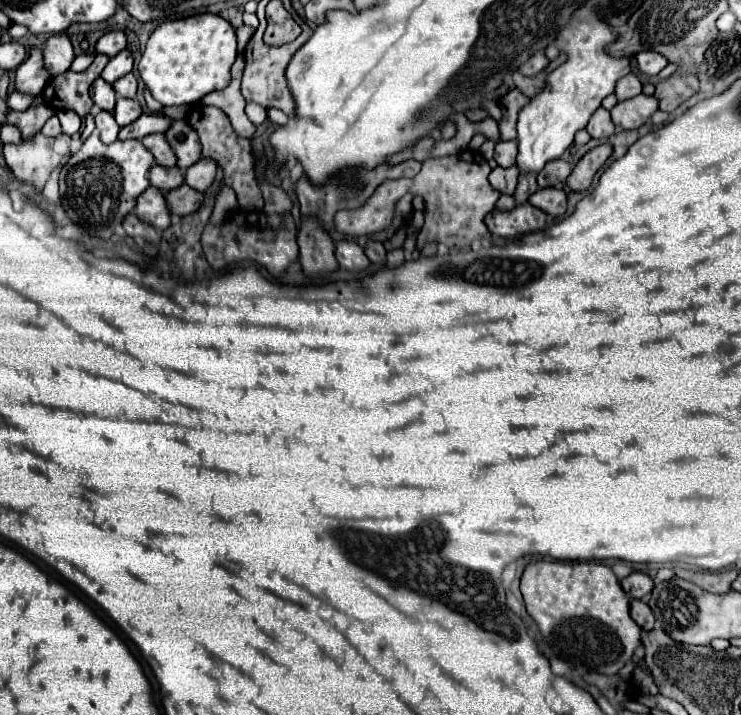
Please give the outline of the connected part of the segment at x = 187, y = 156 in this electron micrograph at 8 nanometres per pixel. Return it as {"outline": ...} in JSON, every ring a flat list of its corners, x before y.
{"outline":[[174,121,166,133,166,139,178,157,180,169,188,169,196,161,200,161,202,145,200,145,198,133,186,121]]}

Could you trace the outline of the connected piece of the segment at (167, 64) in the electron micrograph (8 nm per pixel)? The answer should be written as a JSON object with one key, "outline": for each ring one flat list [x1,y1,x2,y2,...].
{"outline":[[200,13,186,19,162,21,146,43,138,71,152,97,162,105,190,105,212,91,228,87,234,61,234,27,220,15]]}

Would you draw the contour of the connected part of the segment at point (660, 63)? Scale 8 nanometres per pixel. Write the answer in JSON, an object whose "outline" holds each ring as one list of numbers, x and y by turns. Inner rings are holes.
{"outline":[[642,51,636,55,636,59,638,59,638,67,644,75,658,75,668,65,664,55,660,55,656,51]]}

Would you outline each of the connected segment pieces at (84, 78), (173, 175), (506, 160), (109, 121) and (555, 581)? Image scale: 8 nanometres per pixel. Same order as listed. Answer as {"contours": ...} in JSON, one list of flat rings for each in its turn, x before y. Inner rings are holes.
{"contours":[[[98,53,94,63,86,71,82,71,82,73,66,71,58,77,52,77,42,93,44,103,48,107,52,107,54,111,72,109,80,117,86,117,94,105,94,101,90,99,90,85,96,77,100,77,108,59,110,57]],[[154,165,150,169,150,183,152,183,152,187,158,187,162,191,170,191,184,183,184,173,178,167]],[[498,141,496,143,494,159,496,159,496,163,500,167,512,167,512,165,516,165,516,155,518,155,516,141]],[[100,111,96,115,96,129,100,131,100,139,104,143,114,143,118,139,118,123,114,121,114,115,108,113,108,111]],[[536,561,524,569,520,591,528,613,558,657,602,675,616,675,640,645,642,629,630,617,630,599,614,571,600,563,574,569,568,563]]]}

